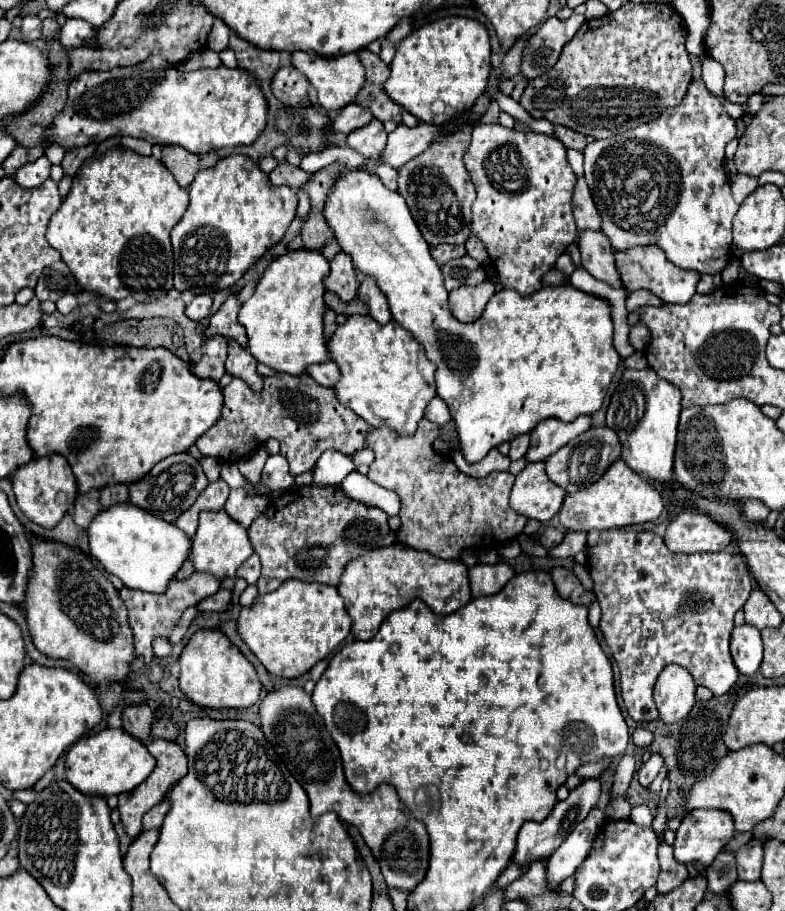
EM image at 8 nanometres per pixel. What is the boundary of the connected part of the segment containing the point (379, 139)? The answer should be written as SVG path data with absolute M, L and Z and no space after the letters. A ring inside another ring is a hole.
M373 119L369 125L363 125L361 129L355 129L347 135L347 145L361 153L365 159L371 159L383 151L387 143L387 131L383 129L383 123L379 119Z

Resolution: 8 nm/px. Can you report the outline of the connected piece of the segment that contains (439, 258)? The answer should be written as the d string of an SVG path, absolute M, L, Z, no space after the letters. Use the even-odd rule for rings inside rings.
M437 245L431 249L431 255L433 259L443 265L447 263L449 259L455 259L455 257L463 257L465 255L465 247L463 245Z

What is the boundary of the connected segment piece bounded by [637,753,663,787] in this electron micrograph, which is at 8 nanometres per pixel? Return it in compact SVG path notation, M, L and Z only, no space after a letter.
M651 753L651 759L647 763L643 763L637 771L637 777L639 777L639 783L643 787L649 787L651 781L657 777L659 769L663 767L663 757L659 753Z

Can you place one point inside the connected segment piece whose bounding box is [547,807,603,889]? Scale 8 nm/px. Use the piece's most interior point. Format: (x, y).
(564, 862)

